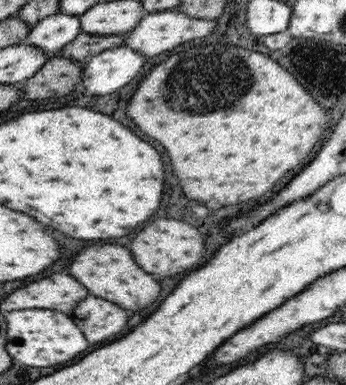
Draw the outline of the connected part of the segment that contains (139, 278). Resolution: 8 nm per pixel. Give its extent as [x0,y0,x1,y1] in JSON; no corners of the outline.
[67,245,161,309]

